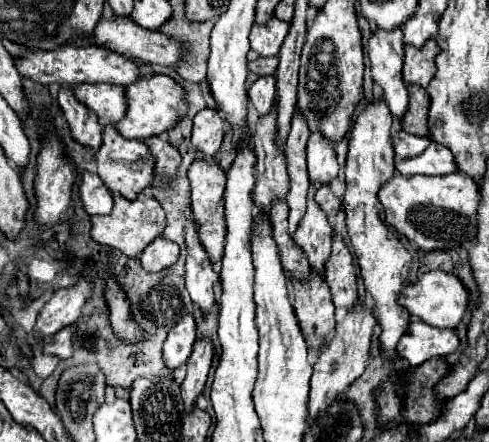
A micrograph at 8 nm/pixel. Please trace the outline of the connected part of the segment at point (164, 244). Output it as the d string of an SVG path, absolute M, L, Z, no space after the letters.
M158 237L158 239L154 239L154 243L150 243L150 247L146 247L146 251L142 251L142 255L140 255L142 267L150 273L162 271L178 259L178 251L180 249L176 243L166 241L164 237Z

